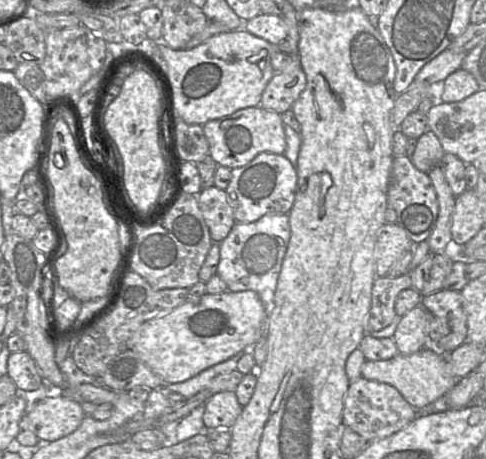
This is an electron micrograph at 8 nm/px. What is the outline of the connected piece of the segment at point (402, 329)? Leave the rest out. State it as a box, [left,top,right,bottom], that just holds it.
[394,306,428,355]

